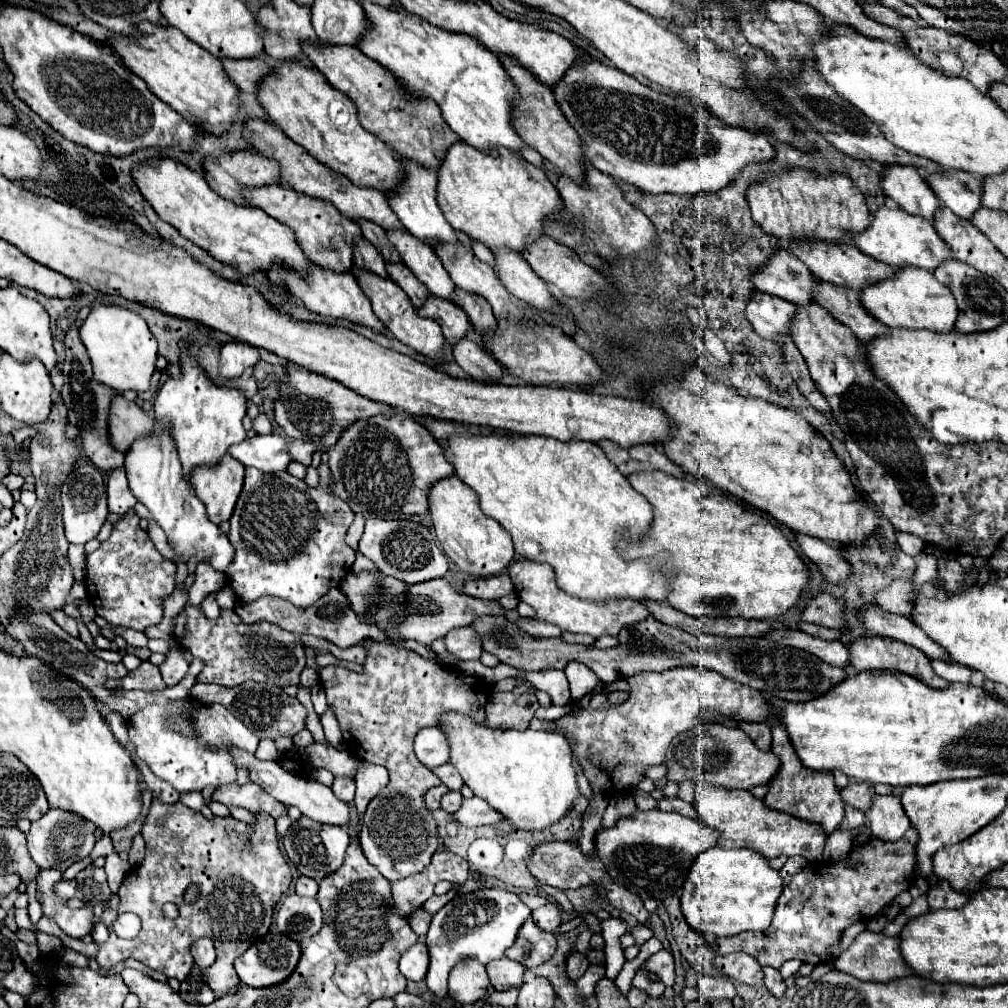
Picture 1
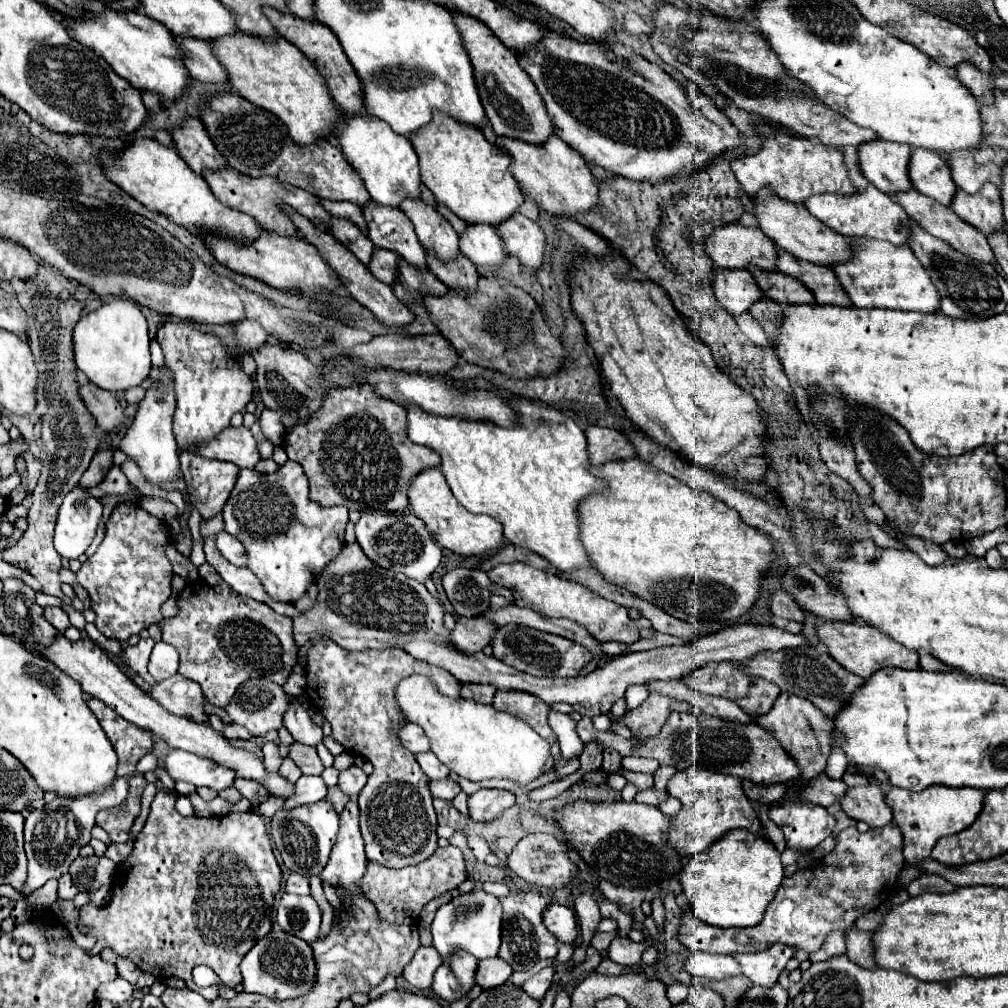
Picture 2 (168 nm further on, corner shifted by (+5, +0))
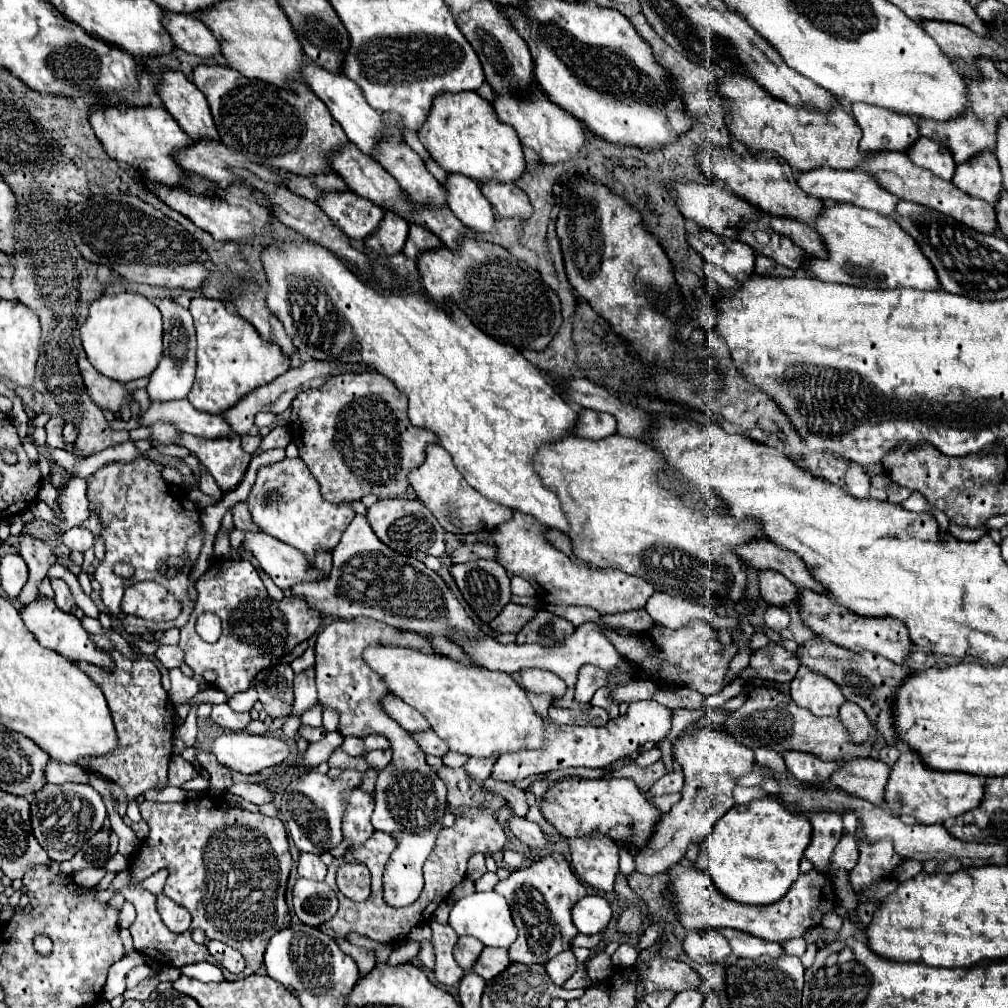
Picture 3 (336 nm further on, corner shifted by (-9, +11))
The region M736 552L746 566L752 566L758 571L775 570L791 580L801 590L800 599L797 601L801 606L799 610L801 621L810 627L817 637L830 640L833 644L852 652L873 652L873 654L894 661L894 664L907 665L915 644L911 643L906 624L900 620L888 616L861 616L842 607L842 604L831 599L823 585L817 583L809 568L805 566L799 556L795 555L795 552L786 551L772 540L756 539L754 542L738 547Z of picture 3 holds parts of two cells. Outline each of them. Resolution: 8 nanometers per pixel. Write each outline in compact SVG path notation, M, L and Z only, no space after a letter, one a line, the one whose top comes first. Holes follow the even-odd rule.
M760 538L736 549L746 566L758 571L775 570L791 580L799 590L810 589L816 593L829 595L823 585L817 583L809 568L795 552L786 551L772 540Z
M810 589L801 590L797 603L801 606L801 621L810 627L817 637L830 640L833 644L852 652L873 652L894 661L894 664L907 665L915 644L911 643L906 624L900 620L888 616L870 617L855 614L850 609L842 607L835 599L831 599L829 595Z

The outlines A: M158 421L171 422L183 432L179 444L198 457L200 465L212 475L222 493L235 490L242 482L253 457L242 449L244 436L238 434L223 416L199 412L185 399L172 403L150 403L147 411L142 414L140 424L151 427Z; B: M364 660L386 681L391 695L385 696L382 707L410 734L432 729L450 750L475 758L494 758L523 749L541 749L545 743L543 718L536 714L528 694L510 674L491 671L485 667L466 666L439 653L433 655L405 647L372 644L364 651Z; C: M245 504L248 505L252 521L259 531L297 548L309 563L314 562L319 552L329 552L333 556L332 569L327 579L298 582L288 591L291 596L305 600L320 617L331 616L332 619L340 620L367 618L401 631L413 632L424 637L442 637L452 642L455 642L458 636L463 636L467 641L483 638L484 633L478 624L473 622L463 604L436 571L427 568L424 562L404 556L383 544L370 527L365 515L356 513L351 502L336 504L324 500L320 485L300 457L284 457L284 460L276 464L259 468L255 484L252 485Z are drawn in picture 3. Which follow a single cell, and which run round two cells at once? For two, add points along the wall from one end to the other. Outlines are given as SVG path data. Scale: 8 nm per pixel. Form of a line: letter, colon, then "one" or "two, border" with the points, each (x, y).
A: two, border (183, 433), (198, 435), (206, 439), (239, 438), (241, 440)
B: two, border (391, 694), (396, 695), (413, 707), (429, 723), (431, 728)
C: two, border (356, 513), (343, 533), (331, 553)

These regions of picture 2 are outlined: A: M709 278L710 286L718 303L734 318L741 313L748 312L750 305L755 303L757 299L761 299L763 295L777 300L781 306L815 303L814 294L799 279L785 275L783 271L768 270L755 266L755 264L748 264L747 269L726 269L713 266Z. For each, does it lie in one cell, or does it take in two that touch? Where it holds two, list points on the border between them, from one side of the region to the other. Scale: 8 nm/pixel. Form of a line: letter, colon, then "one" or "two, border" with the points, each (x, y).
A: two, border (747, 269), (755, 282), (763, 294)

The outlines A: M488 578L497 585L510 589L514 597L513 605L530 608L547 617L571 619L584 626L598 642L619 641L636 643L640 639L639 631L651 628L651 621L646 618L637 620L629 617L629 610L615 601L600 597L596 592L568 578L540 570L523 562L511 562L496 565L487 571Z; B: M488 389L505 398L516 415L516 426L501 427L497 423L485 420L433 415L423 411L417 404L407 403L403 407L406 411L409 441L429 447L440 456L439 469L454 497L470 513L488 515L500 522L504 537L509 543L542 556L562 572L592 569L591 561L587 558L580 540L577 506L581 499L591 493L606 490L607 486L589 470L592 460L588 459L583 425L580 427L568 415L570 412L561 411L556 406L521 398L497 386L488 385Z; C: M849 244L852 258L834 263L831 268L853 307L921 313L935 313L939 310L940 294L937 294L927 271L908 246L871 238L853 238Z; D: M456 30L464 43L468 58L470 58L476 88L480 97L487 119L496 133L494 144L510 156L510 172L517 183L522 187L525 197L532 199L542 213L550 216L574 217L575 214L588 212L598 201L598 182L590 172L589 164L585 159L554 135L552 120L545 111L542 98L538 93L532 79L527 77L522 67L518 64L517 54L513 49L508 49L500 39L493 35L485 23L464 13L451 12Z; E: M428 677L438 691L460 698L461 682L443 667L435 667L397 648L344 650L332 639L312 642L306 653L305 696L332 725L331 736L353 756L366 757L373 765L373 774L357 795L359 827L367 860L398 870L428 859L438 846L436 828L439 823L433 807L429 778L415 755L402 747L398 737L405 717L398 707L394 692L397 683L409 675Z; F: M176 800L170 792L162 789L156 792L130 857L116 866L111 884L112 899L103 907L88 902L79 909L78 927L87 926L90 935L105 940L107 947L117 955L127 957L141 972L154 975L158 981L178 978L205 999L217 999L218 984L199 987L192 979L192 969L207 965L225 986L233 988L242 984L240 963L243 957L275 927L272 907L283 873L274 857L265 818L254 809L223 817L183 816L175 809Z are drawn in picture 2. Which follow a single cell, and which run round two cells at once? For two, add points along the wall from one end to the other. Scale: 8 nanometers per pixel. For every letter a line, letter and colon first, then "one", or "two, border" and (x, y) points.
A: one
B: one
C: one
D: two, border (553, 134), (543, 142), (537, 143), (502, 135), (497, 136)
E: one
F: one

